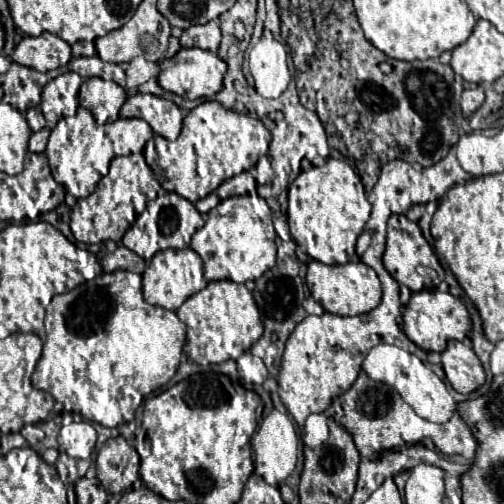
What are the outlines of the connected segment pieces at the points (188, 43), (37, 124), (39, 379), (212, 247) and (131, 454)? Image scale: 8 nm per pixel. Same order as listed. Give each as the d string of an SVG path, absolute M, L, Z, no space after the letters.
M215 20L201 24L201 26L191 26L187 30L183 30L183 36L179 38L183 48L203 48L203 50L211 50L217 52L219 50L219 42L221 42L221 30L219 24Z
M39 106L29 108L29 110L25 112L25 118L27 118L29 126L33 128L33 132L37 132L37 130L41 130L41 128L45 126L45 118L43 118L43 114L41 114L41 108L39 108Z
M127 270L99 274L95 280L83 282L71 292L53 296L45 316L45 342L43 354L31 376L35 388L49 392L57 402L71 402L83 418L99 422L107 428L134 419L136 409L144 397L165 386L181 362L185 344L185 324L171 316L165 308L147 304L141 294L141 276Z
M256 189L249 194L229 196L223 204L207 212L205 226L193 234L189 244L205 264L205 280L233 280L243 284L257 280L263 272L273 268L277 258L277 234L271 219L272 211Z
M123 436L109 438L97 452L97 480L107 494L121 494L139 478L140 456Z

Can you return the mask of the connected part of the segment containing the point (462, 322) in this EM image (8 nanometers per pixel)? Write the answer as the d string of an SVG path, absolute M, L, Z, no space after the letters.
M423 290L413 292L411 300L403 306L403 330L419 348L427 352L443 352L449 340L465 340L469 336L471 320L465 304L459 298L441 290Z

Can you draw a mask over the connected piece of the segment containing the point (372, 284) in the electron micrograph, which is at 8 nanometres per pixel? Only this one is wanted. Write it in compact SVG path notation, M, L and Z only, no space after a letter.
M311 260L307 266L307 278L305 278L311 296L331 314L339 316L357 316L365 314L379 306L381 302L381 284L373 268L363 264L361 260L353 260L341 266L327 266L317 260Z

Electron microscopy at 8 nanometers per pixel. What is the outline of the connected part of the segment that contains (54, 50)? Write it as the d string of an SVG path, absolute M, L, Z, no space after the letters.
M43 32L41 36L25 36L11 54L11 60L39 72L55 70L71 60L71 46L59 36Z

